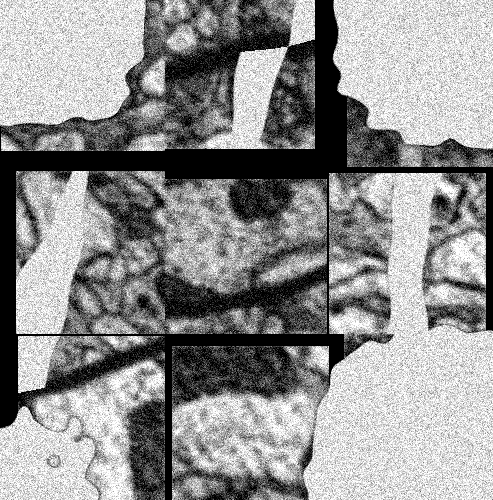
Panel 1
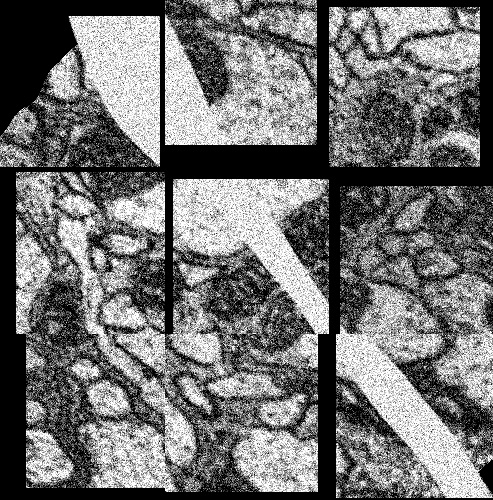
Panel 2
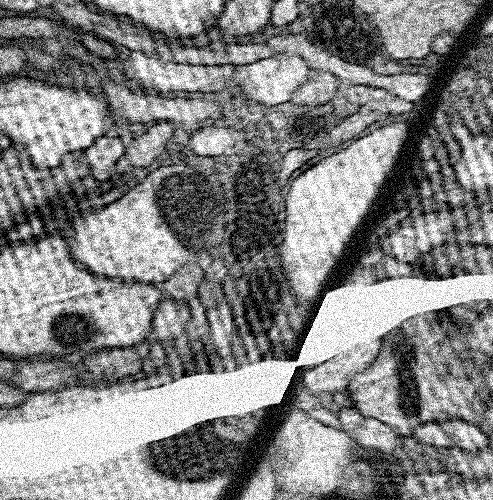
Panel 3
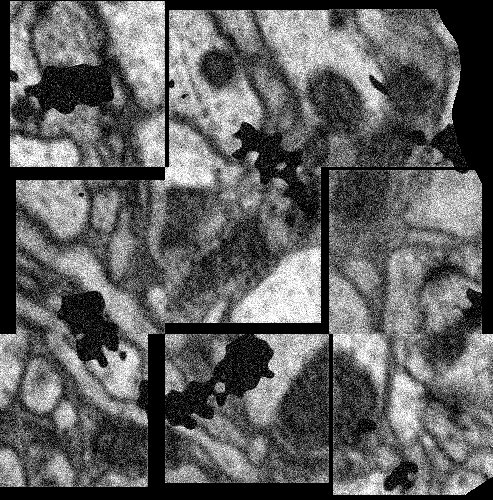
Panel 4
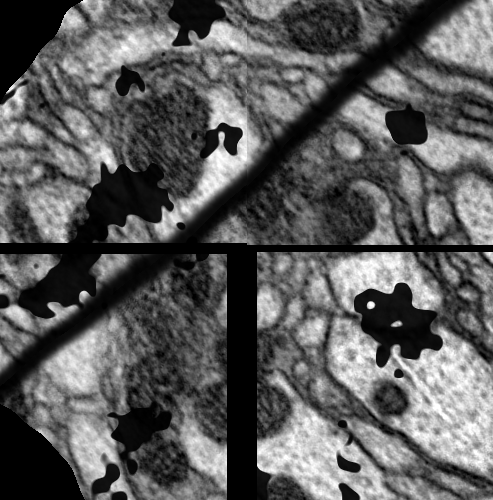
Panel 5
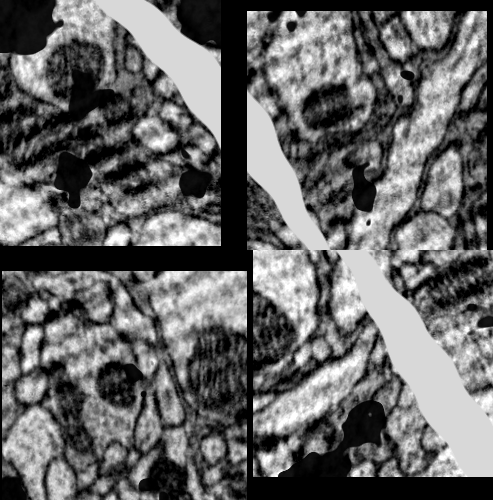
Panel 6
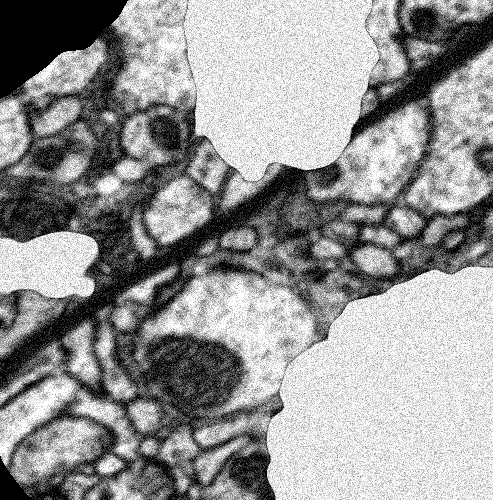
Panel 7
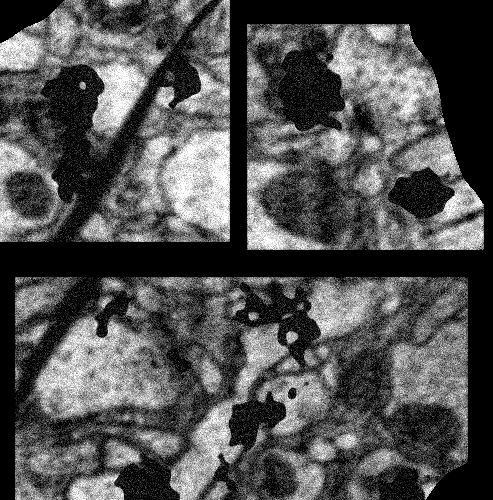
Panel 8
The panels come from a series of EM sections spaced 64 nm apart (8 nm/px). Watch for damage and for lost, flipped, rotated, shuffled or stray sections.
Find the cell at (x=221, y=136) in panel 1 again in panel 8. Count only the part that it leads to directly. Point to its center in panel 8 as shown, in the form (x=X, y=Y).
(x=209, y=376)

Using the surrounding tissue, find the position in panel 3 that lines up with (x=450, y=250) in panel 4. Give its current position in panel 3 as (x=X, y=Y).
(x=338, y=416)

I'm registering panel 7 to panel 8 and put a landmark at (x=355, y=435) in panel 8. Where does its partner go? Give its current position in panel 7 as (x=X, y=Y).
(x=101, y=192)

